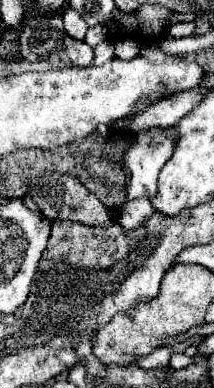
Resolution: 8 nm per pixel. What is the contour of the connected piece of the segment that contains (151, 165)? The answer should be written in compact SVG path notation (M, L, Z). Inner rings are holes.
M176 126L150 128L150 132L136 134L132 148L124 152L122 166L130 170L130 182L126 184L126 198L134 200L140 196L154 198L158 188L158 172L172 156L178 142Z

